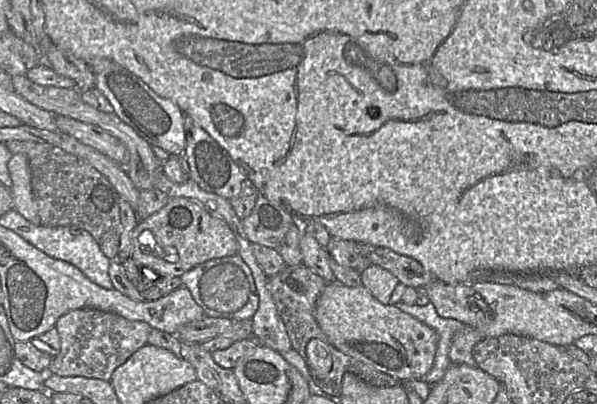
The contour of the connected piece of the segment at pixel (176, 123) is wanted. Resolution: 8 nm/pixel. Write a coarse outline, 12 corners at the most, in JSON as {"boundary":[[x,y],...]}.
{"boundary":[[112,60],[92,65],[113,113],[152,148],[182,155],[173,101]]}

